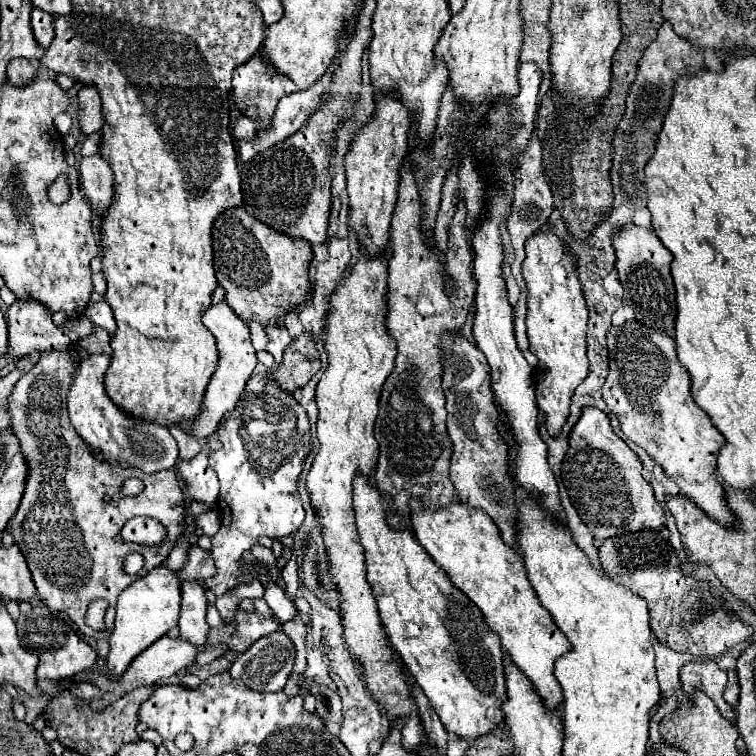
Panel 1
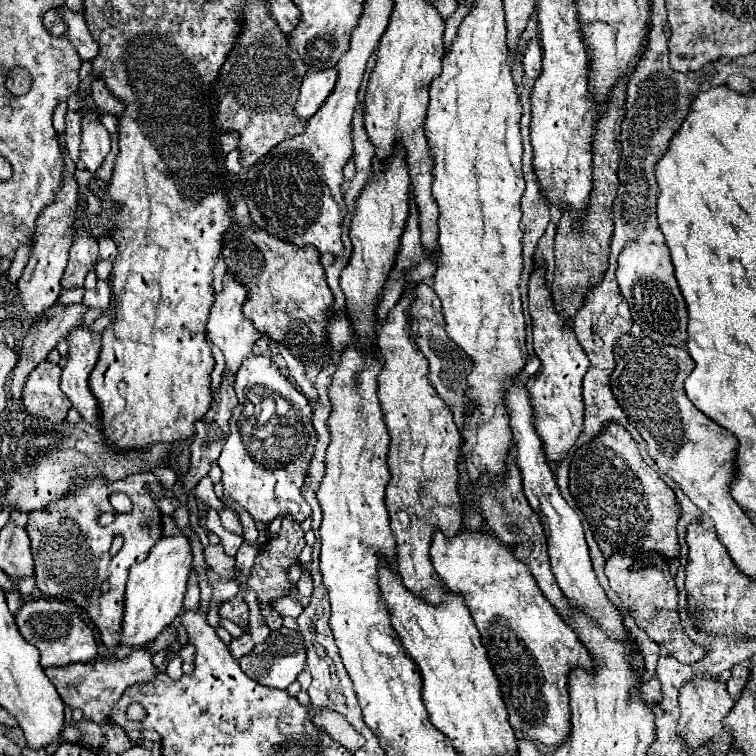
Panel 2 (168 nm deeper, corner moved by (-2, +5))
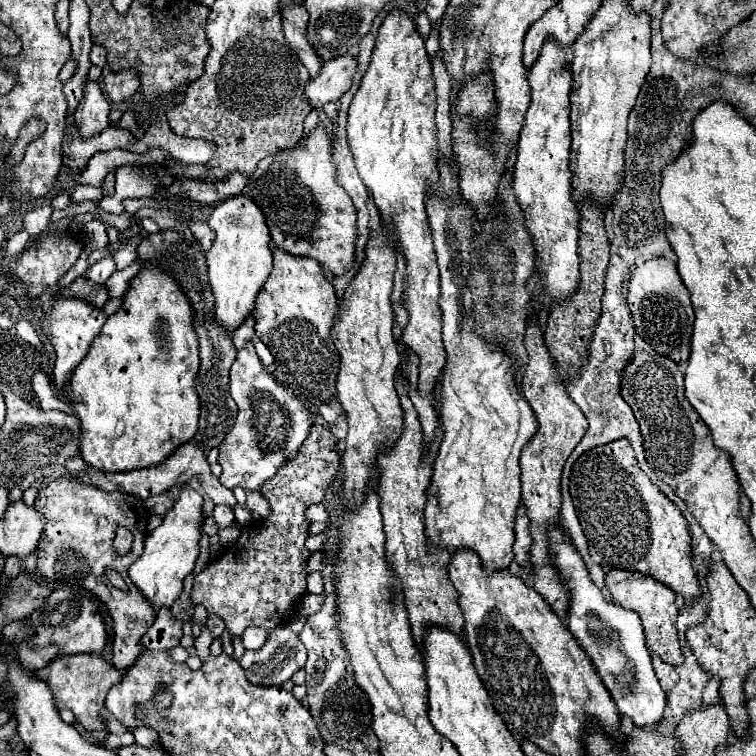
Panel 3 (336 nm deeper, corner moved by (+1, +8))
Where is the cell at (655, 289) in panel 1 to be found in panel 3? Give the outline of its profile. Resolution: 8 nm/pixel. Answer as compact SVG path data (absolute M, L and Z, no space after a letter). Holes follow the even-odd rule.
M658 257L636 265L634 275L624 285L624 295L632 311L636 333L660 355L684 365L690 357L690 337L694 329L694 311L690 293L682 283L676 265L670 259Z

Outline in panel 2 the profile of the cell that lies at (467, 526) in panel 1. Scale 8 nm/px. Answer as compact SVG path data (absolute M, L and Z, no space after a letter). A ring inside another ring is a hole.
M461 528L451 540L443 532L435 532L431 560L445 586L465 594L465 604L501 680L511 726L545 746L563 744L571 718L567 674L577 666L593 666L577 634L543 600L543 592L539 592L529 568L515 560L511 548L501 544L491 532L467 532L467 528Z

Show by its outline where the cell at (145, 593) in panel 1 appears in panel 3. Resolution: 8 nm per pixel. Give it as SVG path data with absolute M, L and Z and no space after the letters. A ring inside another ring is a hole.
M184 487L180 491L178 501L174 507L164 515L162 525L158 525L144 541L144 553L142 557L130 567L130 579L136 583L136 587L148 597L152 605L158 609L162 605L172 605L178 595L182 593L182 581L188 573L192 573L194 563L200 553L200 537L202 537L202 525L204 525L204 513L202 513L202 495L196 493L192 487Z

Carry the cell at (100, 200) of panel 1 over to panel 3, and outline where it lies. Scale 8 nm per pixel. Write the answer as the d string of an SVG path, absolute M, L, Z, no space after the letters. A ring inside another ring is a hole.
M86 81L84 99L80 101L74 113L76 123L80 127L80 135L86 139L96 133L102 133L110 125L108 113L110 113L110 103L100 91L100 85L96 81Z

